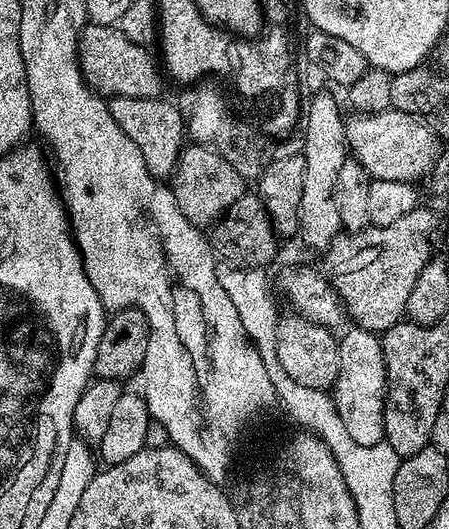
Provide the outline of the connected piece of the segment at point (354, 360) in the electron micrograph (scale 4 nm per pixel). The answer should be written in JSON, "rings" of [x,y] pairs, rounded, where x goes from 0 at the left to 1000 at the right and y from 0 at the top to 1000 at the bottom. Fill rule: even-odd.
{"rings":[[[786,616],[780,622],[755,643],[755,707],[737,747],[773,820],[804,839],[831,839],[857,830],[857,679],[849,635],[813,620]]]}

